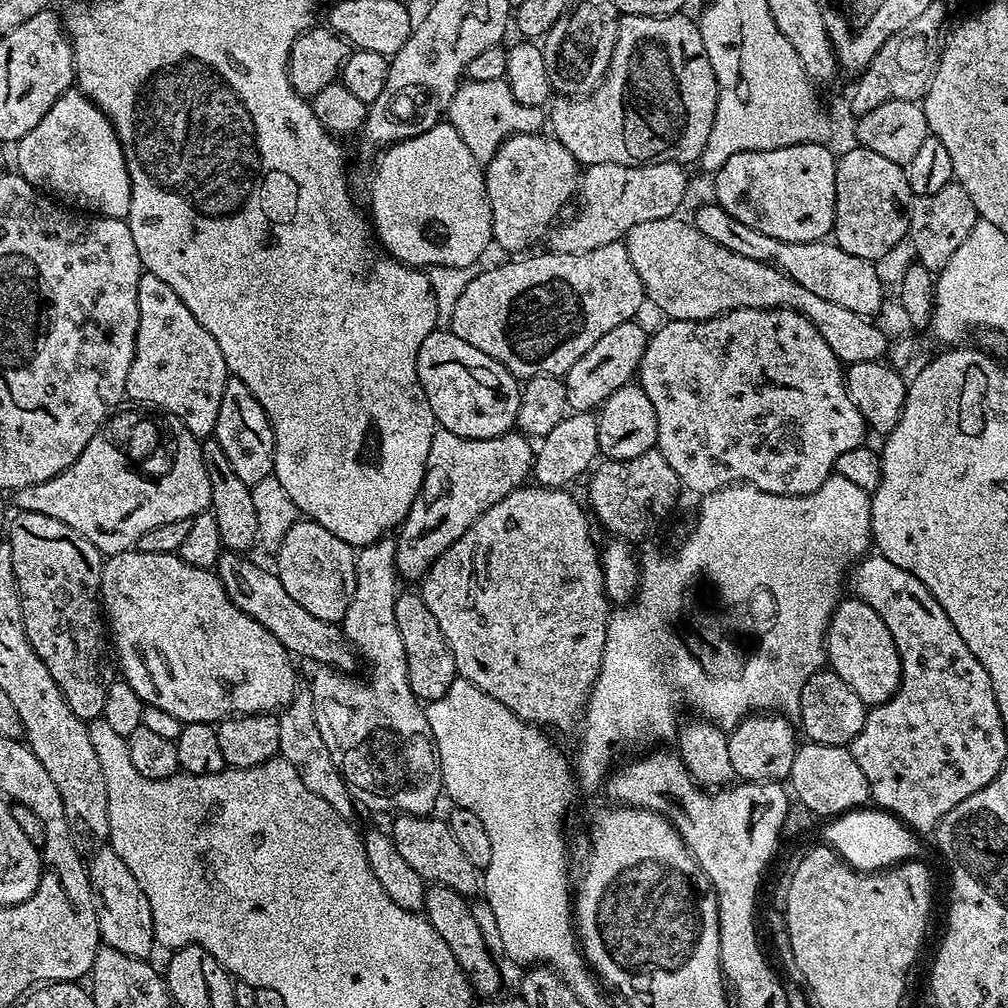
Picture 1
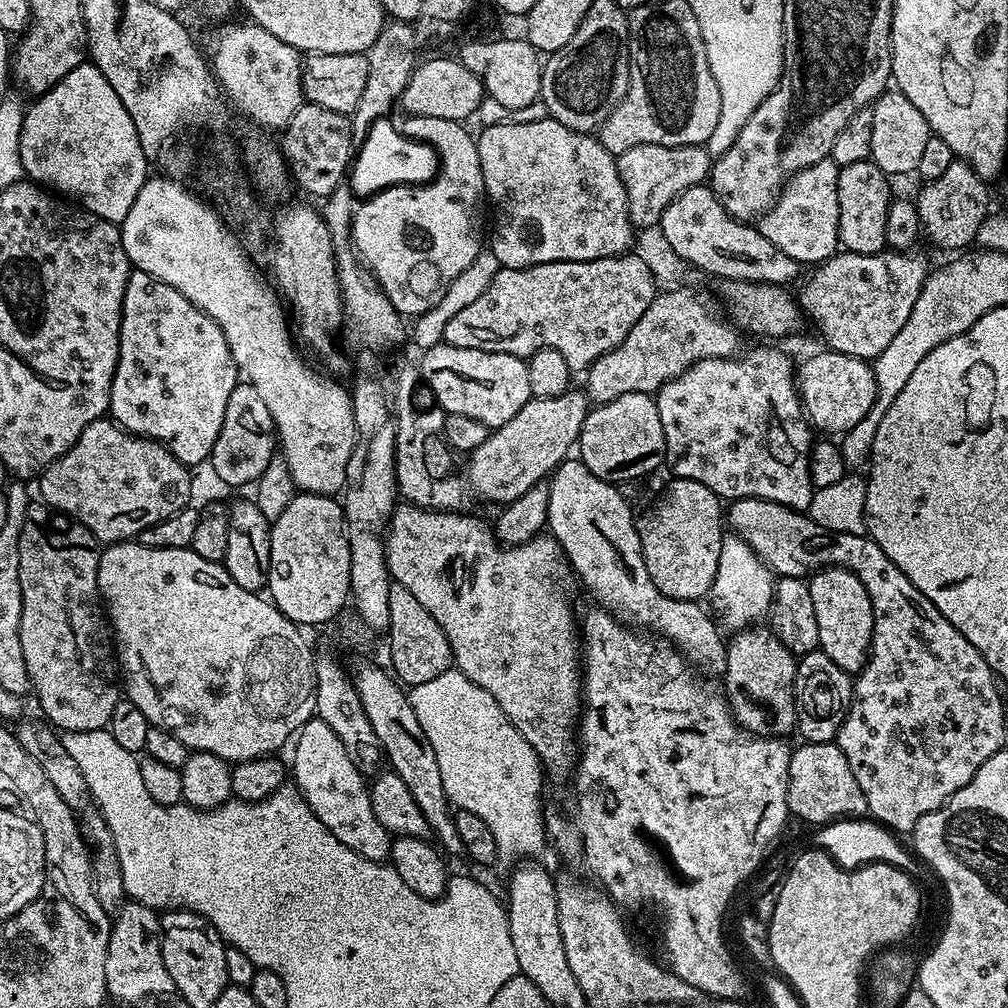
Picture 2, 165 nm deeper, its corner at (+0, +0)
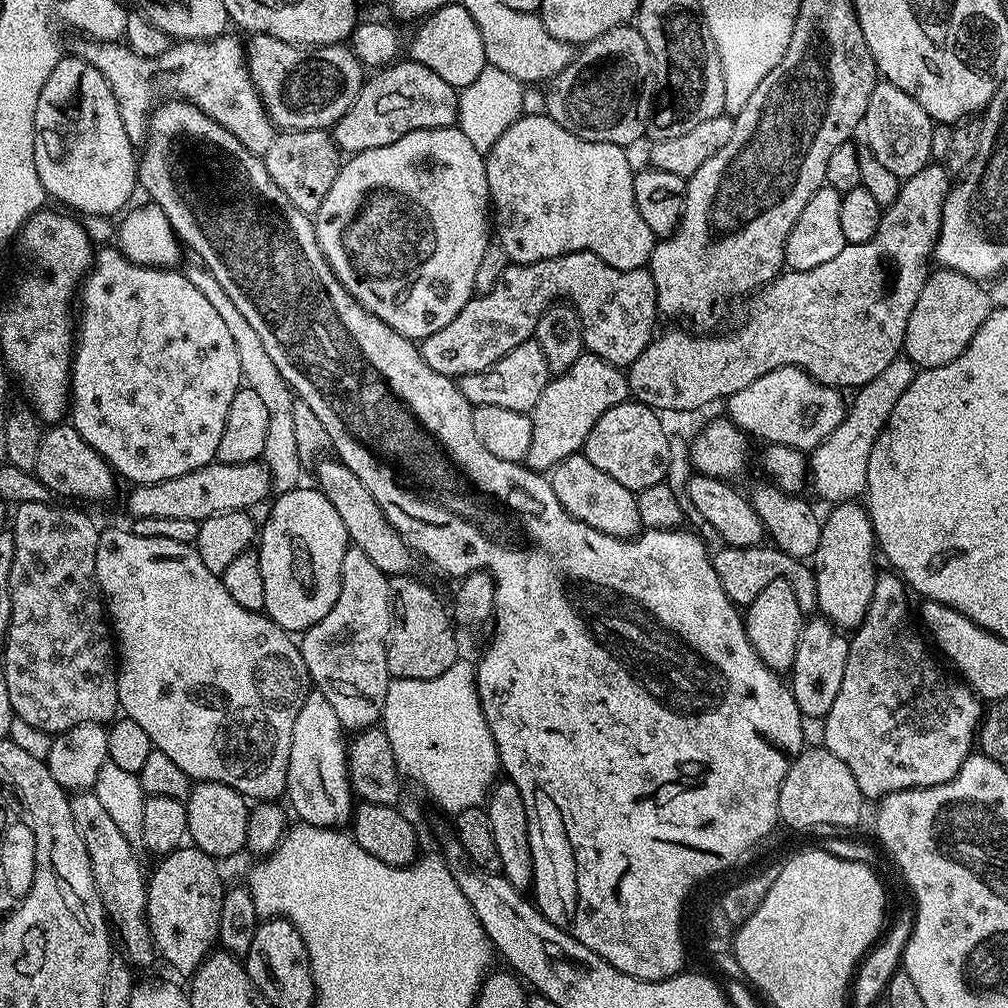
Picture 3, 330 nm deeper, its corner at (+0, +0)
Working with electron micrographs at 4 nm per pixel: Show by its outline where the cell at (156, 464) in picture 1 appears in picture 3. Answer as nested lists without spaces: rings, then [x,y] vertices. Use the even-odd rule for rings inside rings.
[[[68,422],[53,424],[41,435],[34,475],[48,487],[49,493],[57,492],[72,500],[108,500],[115,494],[118,483],[112,468]]]

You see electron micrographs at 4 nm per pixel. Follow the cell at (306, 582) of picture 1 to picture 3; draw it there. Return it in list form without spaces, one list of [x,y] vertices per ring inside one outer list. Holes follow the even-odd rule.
[[[297,486],[288,492],[279,493],[279,495],[275,497],[277,500],[274,501],[275,499],[273,499],[271,501],[271,504],[273,504],[272,509],[268,512],[268,521],[262,524],[258,532],[258,551],[260,553],[260,565],[262,566],[262,587],[266,590],[264,612],[274,623],[289,634],[303,634],[307,632],[308,629],[314,627],[318,622],[322,622],[322,618],[326,618],[326,614],[330,614],[330,610],[334,610],[334,602],[338,602],[338,594],[340,593],[342,558],[346,554],[346,550],[350,547],[350,541],[346,534],[346,526],[342,526],[342,518],[338,514],[338,510],[334,510],[334,505],[330,503],[330,498],[326,498],[326,494],[322,494],[319,487],[304,487],[305,486]]]

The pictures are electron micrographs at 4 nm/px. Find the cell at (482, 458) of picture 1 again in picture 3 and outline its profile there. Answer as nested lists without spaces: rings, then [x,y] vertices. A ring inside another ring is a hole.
[[[591,354],[580,356],[578,362],[574,362],[574,366],[570,366],[570,370],[553,375],[549,379],[546,390],[542,390],[542,398],[538,398],[538,402],[532,407],[530,413],[532,437],[530,438],[530,450],[526,457],[527,467],[534,472],[544,474],[566,458],[577,455],[583,449],[590,430],[594,430],[594,422],[598,422],[598,418],[602,418],[602,414],[606,414],[606,410],[610,410],[610,406],[623,404],[625,400],[629,399],[629,396],[628,378],[621,369],[616,368],[610,362],[599,360],[597,356]]]

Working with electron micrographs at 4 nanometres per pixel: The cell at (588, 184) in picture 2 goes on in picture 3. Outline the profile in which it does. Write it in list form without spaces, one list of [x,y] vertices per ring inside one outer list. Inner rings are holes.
[[[521,114],[517,120],[502,133],[486,153],[484,165],[486,166],[486,182],[488,183],[488,199],[490,212],[494,217],[494,236],[500,248],[507,254],[509,261],[514,264],[533,264],[550,258],[565,256],[571,252],[589,252],[602,262],[614,266],[618,270],[634,270],[645,267],[651,261],[652,251],[656,249],[658,237],[646,226],[642,214],[638,214],[638,202],[634,202],[634,167],[628,161],[628,156],[623,147],[610,142],[590,142],[586,138],[578,138],[566,130],[566,126],[558,126],[547,114],[540,116],[528,116]]]

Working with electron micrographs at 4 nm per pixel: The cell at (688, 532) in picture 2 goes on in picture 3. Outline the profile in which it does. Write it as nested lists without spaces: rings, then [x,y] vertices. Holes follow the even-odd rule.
[[[768,544],[754,547],[730,548],[721,547],[721,551],[713,553],[713,564],[723,589],[732,602],[739,607],[747,607],[774,580],[788,581],[799,594],[799,608],[806,616],[813,615],[817,610],[817,578],[815,569],[803,560],[794,559],[784,551]]]

